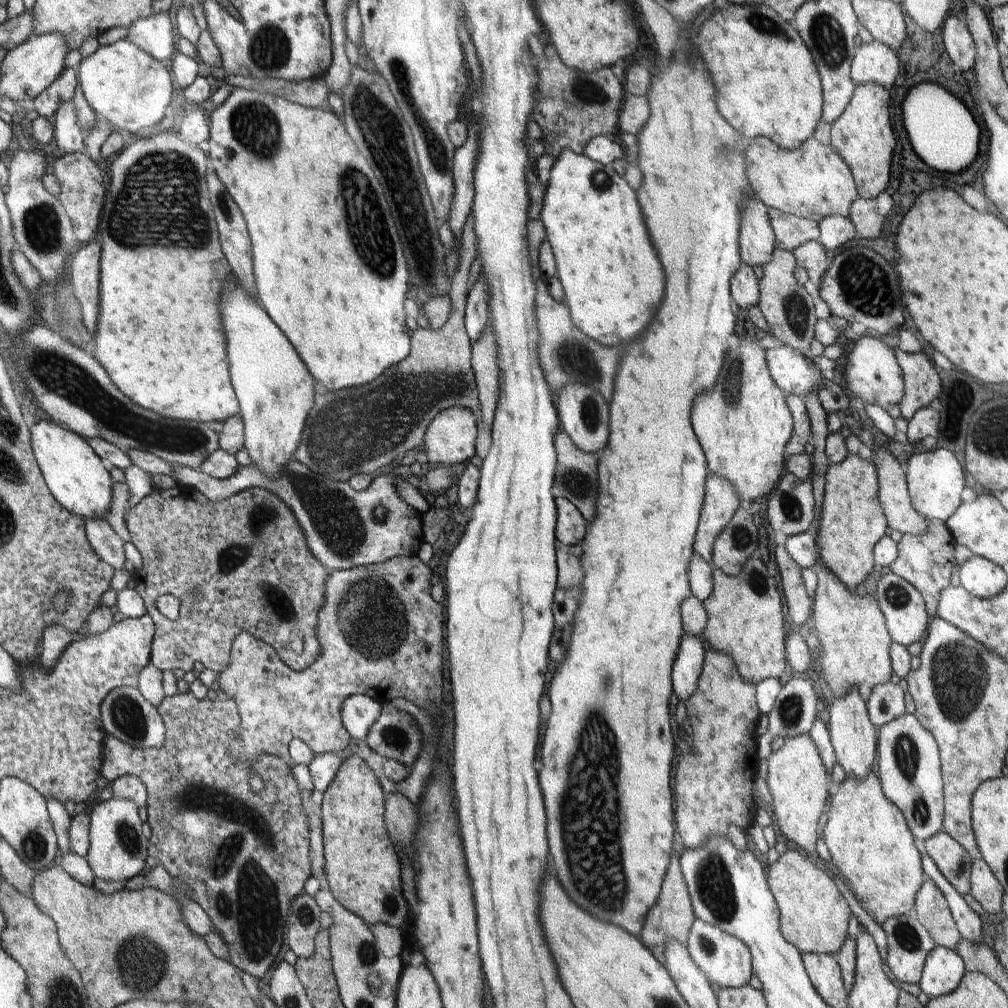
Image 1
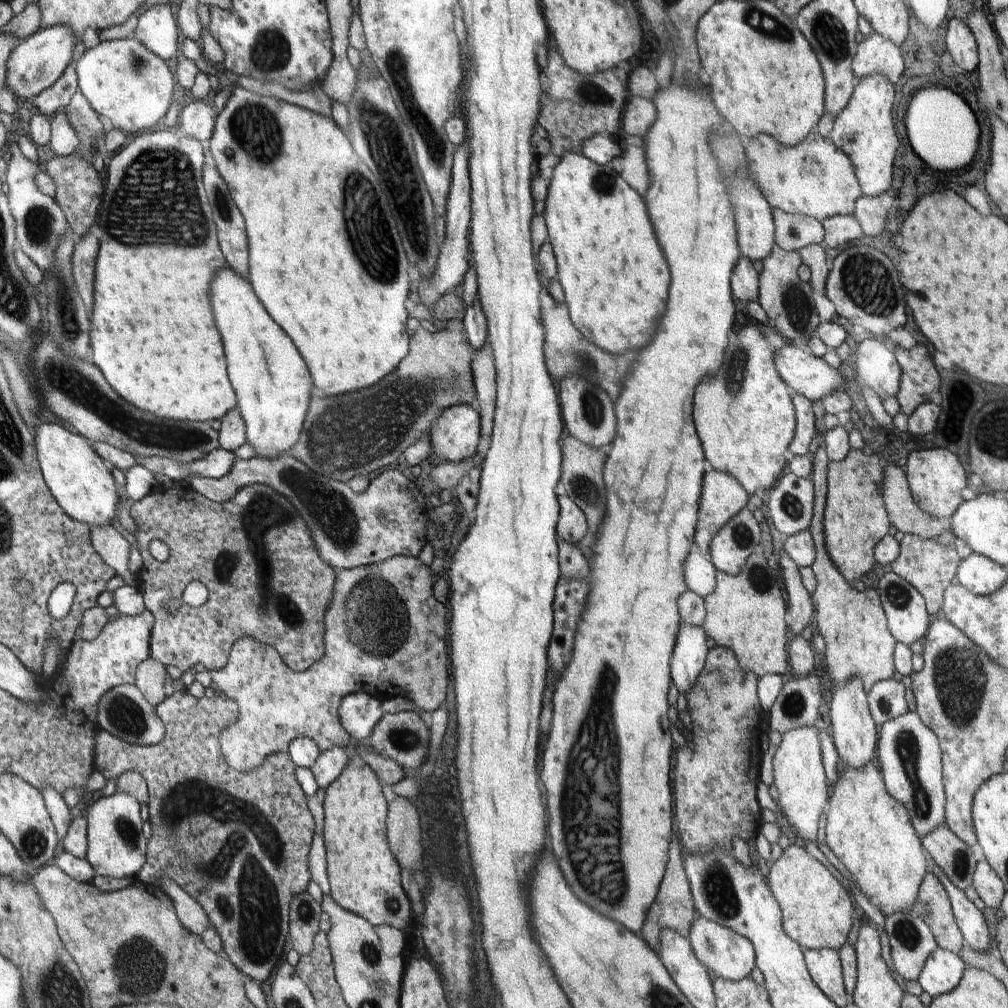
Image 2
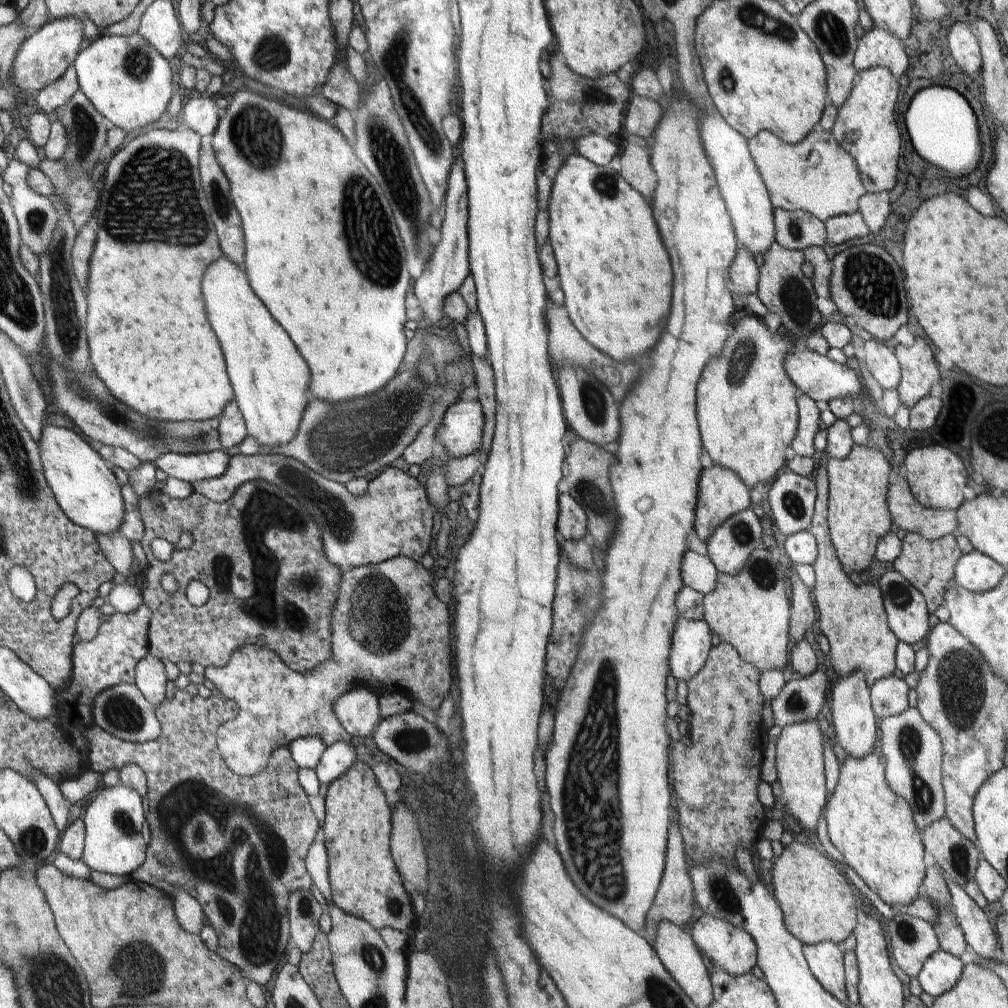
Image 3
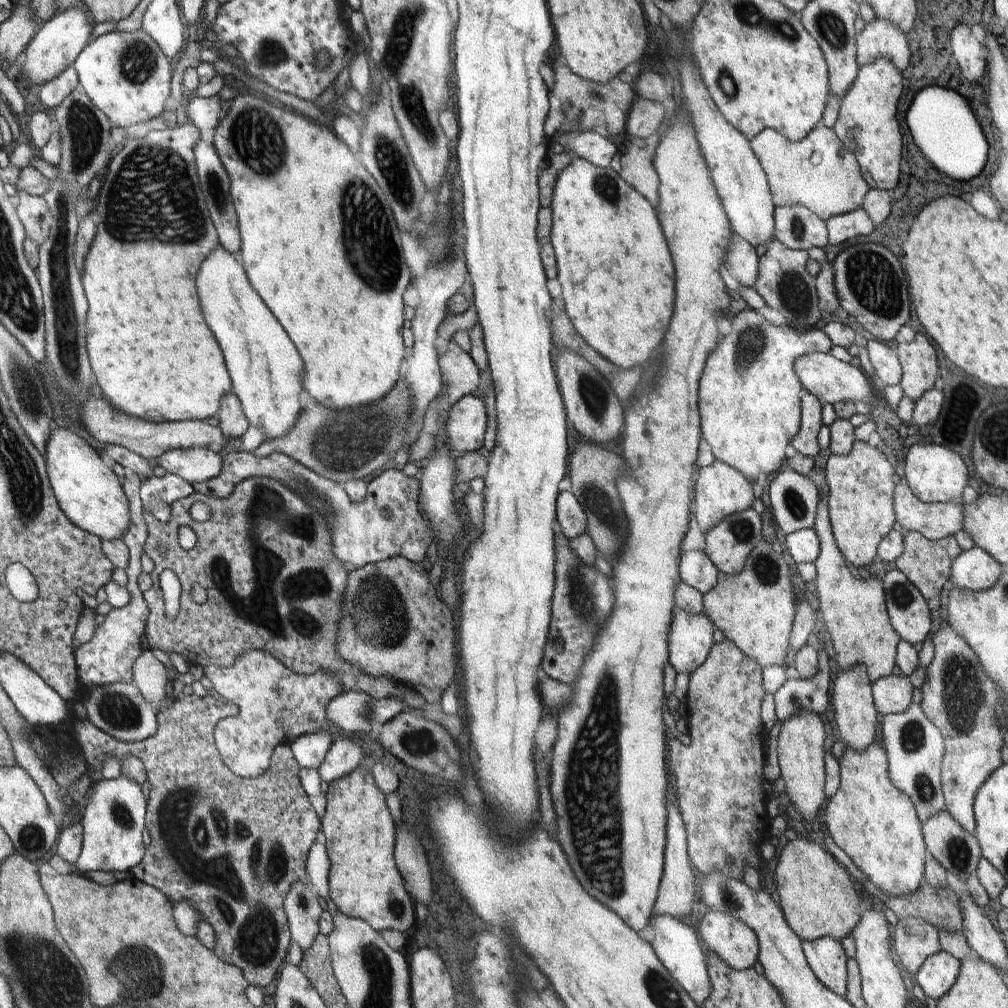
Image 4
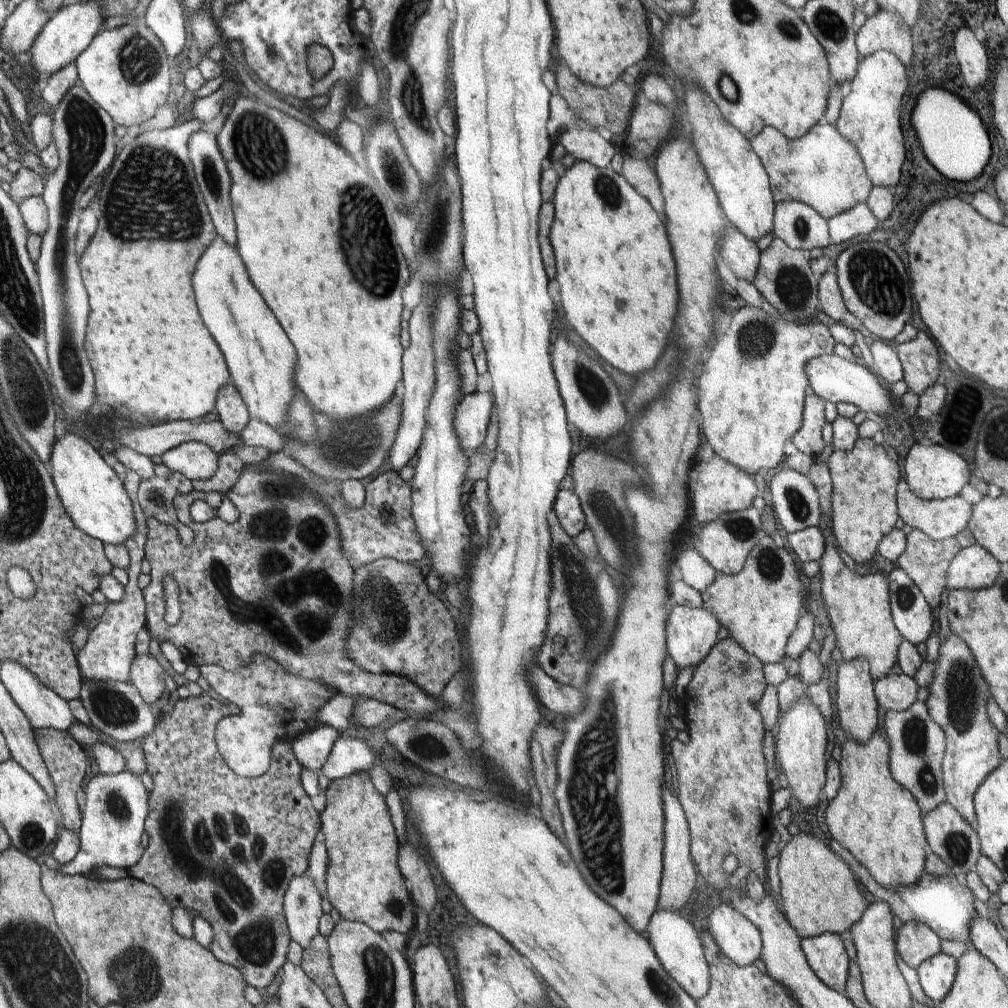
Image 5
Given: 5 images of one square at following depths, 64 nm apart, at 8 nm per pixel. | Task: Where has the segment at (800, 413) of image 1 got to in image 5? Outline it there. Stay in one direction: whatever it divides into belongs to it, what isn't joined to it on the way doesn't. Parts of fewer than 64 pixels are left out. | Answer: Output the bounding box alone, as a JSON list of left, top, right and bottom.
[791,394,825,458]

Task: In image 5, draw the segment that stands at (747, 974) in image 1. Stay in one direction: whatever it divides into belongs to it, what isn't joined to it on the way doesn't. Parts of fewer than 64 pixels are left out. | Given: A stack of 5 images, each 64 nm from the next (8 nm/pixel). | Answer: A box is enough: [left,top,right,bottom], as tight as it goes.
[705,904,761,968]

